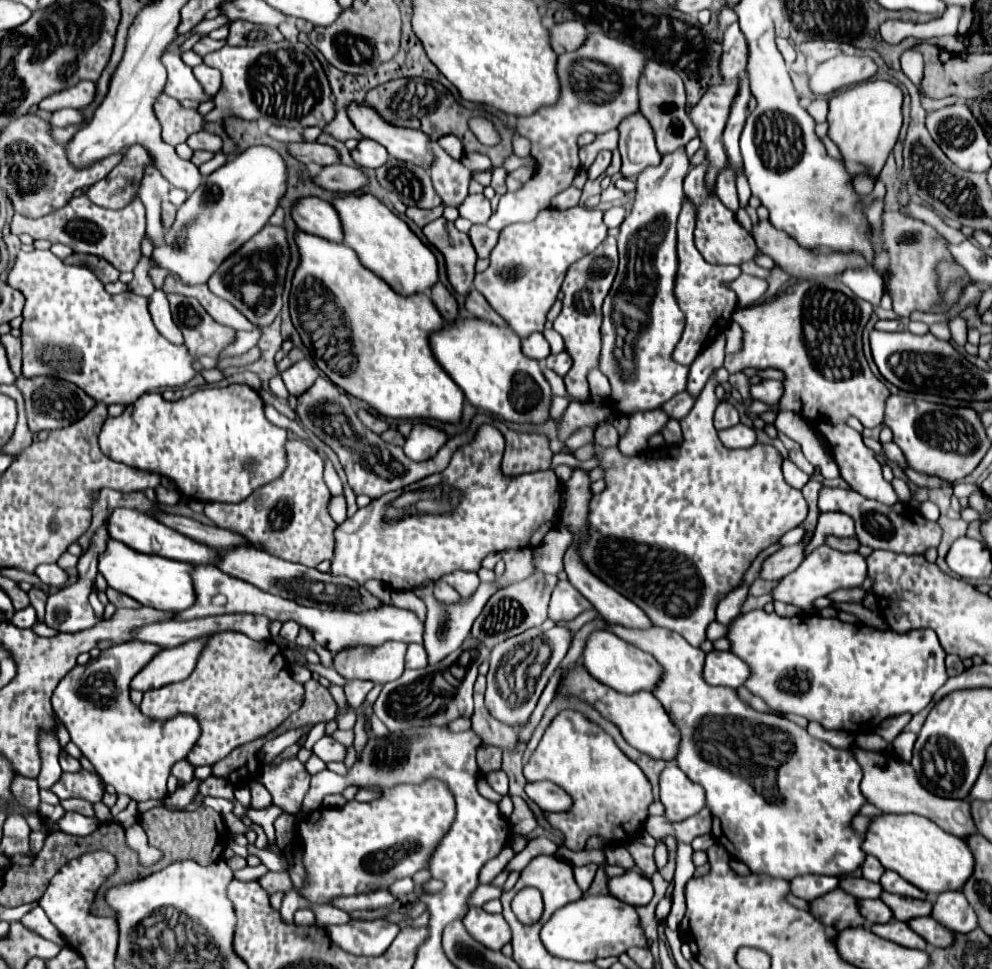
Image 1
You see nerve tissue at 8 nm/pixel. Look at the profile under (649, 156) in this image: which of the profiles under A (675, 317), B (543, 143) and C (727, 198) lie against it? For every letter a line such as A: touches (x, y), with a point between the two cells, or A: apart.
A: touches (647, 167)
B: touches (626, 118)
C: apart

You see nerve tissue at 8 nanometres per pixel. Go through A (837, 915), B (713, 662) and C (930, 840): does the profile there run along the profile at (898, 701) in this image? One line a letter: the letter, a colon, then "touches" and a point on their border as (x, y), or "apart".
A: apart
B: touches (745, 664)
C: apart

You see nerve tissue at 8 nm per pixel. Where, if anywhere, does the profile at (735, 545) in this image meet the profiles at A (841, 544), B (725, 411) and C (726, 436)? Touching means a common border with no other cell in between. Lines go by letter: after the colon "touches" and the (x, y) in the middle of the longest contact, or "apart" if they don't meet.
A: apart
B: touches (713, 418)
C: touches (733, 448)

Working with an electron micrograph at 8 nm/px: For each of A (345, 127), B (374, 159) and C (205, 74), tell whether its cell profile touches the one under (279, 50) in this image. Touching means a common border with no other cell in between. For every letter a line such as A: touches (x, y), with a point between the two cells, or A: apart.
A: touches (332, 118)
B: apart
C: touches (220, 75)

